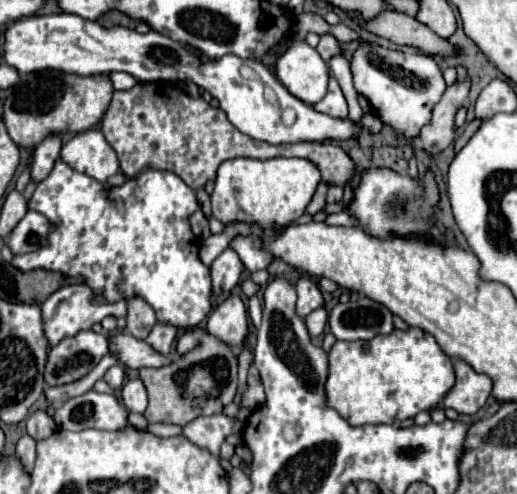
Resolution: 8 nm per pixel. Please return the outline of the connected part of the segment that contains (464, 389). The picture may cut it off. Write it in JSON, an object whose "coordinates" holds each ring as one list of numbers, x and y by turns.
{"coordinates":[[462,360,454,362,454,372,456,372,456,384,444,396,442,406,454,408,458,414,476,414,480,408,484,408,490,396,492,380,486,374,476,374]]}

